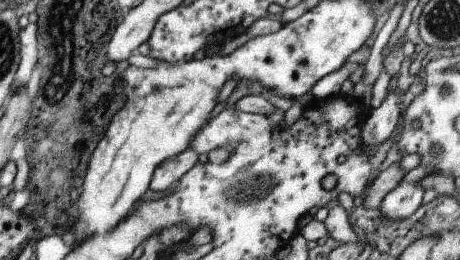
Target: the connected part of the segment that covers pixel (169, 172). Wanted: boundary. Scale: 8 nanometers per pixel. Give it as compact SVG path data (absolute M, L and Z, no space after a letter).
M187 147L176 156L165 158L158 163L150 177L148 185L150 193L165 191L168 187L173 187L173 184L198 162L197 156L196 151Z

